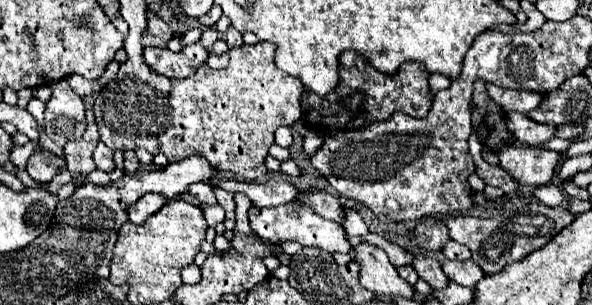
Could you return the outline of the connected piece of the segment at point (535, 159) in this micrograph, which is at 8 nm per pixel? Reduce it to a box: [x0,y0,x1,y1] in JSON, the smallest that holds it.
[495,146,561,186]

